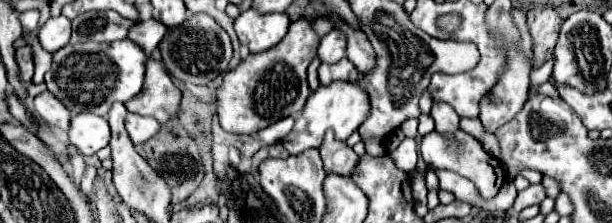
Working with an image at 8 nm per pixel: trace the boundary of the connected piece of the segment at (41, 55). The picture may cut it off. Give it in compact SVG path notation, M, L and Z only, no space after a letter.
M27 34L27 38L29 38L29 42L31 42L33 50L35 50L35 76L33 76L33 84L41 84L45 72L51 66L51 54L41 48L41 44L35 38L35 34Z

